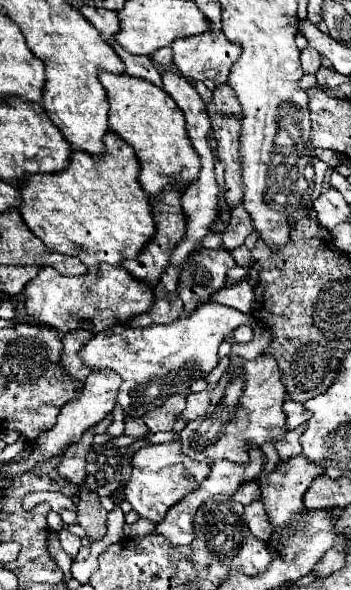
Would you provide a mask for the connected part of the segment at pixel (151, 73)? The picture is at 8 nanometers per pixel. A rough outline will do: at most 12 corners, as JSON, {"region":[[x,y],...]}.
{"region":[[114,39],[112,49],[128,75],[160,87],[160,71],[148,55],[130,55]]}

